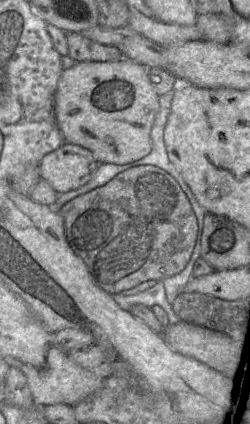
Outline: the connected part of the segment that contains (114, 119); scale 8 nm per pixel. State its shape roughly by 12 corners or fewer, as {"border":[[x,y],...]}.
{"border":[[125,57],[62,71],[65,142],[99,164],[151,152],[159,110],[144,65]]}

